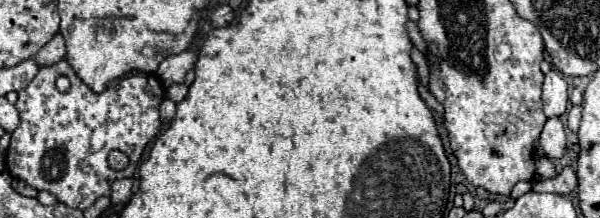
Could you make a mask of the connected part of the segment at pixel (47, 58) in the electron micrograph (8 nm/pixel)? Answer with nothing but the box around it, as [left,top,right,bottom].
[36,32,66,66]

